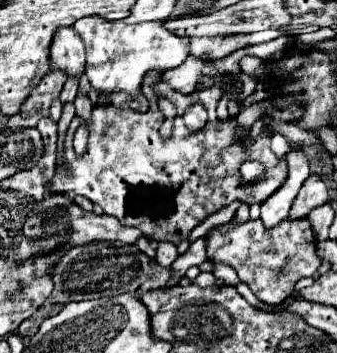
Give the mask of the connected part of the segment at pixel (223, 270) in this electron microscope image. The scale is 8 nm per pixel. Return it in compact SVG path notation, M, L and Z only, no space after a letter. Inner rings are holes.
M214 263L214 275L216 275L218 279L222 279L224 283L234 285L234 287L236 287L236 283L240 281L238 275L236 275L236 271L234 271L230 265L224 265L224 263Z

